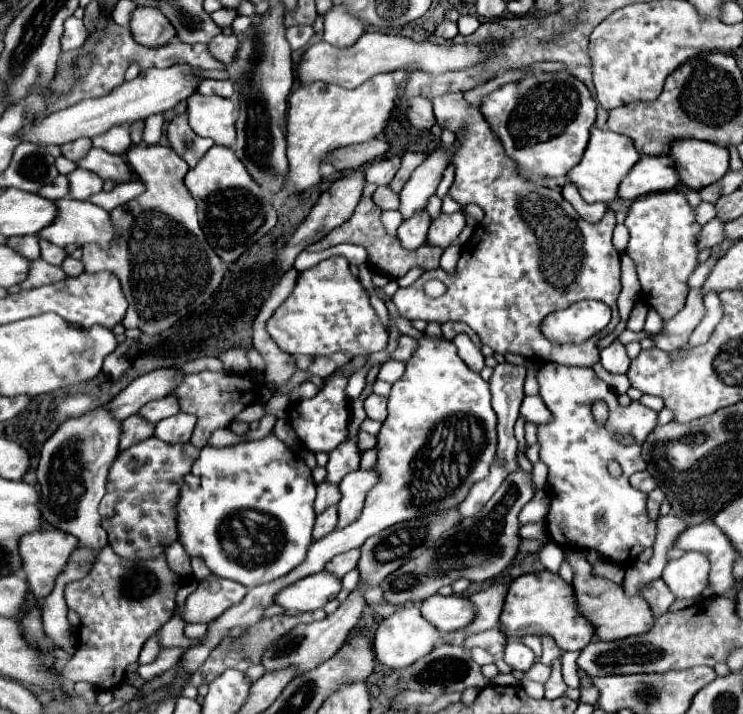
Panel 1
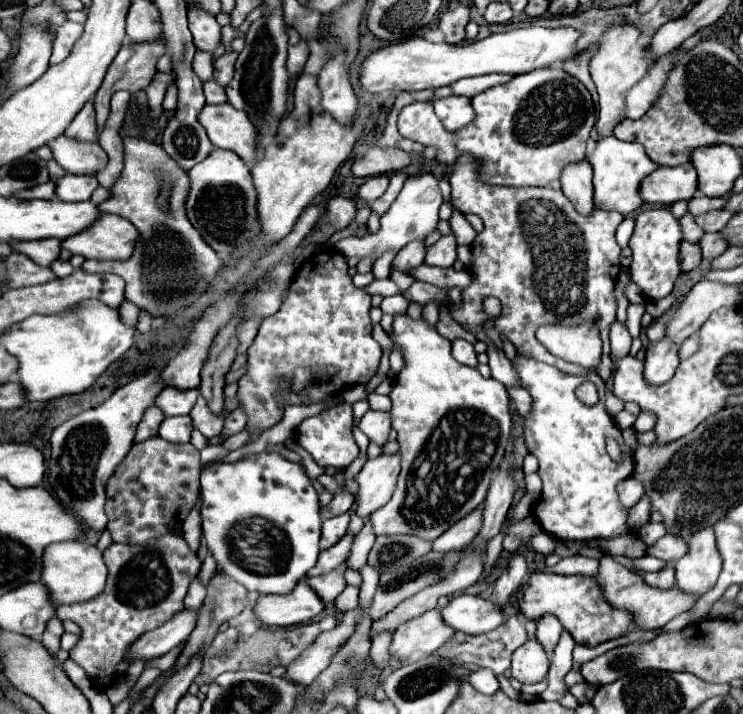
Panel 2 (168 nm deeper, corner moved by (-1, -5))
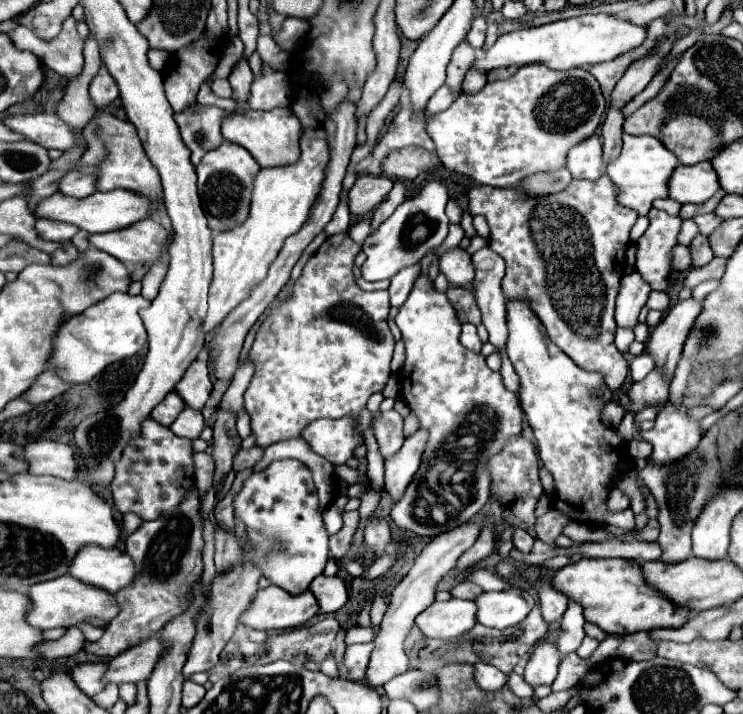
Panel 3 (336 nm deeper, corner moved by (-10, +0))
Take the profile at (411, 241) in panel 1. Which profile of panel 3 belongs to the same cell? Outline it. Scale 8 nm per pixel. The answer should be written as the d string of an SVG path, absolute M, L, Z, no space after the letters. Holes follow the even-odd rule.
M410 265L408 269L402 269L400 273L396 273L396 277L392 277L388 293L390 293L390 305L400 307L406 297L412 291L412 285L416 281L416 277L420 275L420 265Z

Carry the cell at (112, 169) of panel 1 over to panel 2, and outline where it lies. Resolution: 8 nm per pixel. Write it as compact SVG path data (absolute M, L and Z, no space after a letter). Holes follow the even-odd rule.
M61 134L53 142L47 142L57 164L71 174L91 174L99 172L107 164L105 150L95 142L79 142L77 138L67 138Z

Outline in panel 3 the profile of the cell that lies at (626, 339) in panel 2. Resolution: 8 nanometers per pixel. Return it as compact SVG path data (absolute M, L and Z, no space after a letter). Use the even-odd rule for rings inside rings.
M640 273L624 275L620 281L620 293L616 301L616 323L618 327L634 329L638 325L638 313L650 295L650 285Z

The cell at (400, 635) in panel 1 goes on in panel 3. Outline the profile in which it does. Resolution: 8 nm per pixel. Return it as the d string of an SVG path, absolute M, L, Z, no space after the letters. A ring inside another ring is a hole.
M450 599L436 601L426 611L416 617L416 627L424 637L430 639L452 639L464 635L476 623L476 605L474 601Z

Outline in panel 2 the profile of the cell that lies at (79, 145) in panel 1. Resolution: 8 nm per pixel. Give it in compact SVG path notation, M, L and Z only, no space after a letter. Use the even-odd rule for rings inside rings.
M93 98L77 112L77 116L73 118L73 122L67 126L65 134L71 138L79 138L79 140L87 140L93 142L95 140L95 108L93 108Z

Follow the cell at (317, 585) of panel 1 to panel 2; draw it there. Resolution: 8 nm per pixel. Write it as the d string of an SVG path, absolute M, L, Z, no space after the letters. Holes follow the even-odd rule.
M301 580L287 596L263 594L253 606L253 614L265 626L295 626L317 618L323 612L319 596Z

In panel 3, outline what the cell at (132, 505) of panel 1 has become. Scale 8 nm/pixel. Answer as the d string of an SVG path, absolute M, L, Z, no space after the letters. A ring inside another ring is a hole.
M146 419L140 435L130 441L122 459L116 463L116 475L112 481L114 507L120 513L136 513L142 521L154 521L172 511L194 485L192 453L194 449L190 439L176 437L168 427L154 419Z

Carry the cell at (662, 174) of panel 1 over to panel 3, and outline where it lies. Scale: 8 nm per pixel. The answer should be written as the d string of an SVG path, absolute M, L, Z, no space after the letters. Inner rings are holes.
M702 161L692 167L678 165L676 173L672 173L672 181L668 181L668 197L682 205L690 201L704 203L718 189L720 183L710 161Z

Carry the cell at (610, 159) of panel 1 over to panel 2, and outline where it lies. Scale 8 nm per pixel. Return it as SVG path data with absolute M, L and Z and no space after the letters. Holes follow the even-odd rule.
M615 136L601 138L595 152L589 156L589 162L595 170L595 206L601 210L617 210L621 214L631 214L643 204L639 196L639 186L645 176L659 168L655 162L651 162L639 142L621 142Z

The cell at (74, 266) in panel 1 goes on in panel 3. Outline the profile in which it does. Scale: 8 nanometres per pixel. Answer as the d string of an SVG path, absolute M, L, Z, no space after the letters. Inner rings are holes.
M72 245L72 247L68 247L68 249L58 249L58 251L54 251L54 253L52 253L52 263L64 267L64 265L76 261L76 257L80 257L80 253L78 253L76 247Z

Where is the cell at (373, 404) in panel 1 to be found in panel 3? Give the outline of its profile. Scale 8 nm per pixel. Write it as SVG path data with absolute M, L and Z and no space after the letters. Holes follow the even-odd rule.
M394 409L376 415L372 427L374 427L374 435L378 439L382 457L390 457L402 447L402 443L404 443L402 423L404 423L402 417Z

